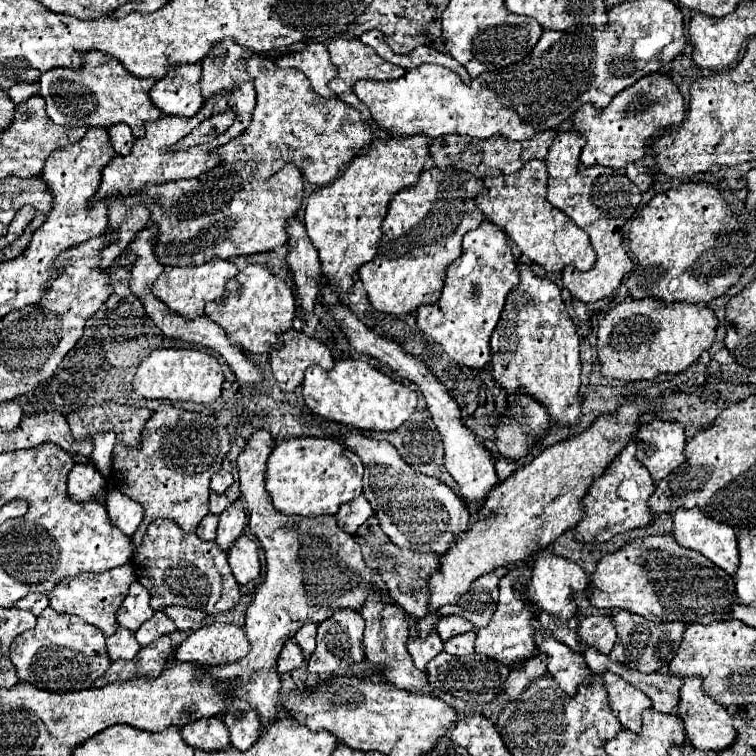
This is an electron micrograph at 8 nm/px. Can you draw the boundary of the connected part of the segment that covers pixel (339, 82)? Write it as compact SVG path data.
M335 37L335 39L329 39L329 41L325 43L325 47L327 47L329 55L331 55L333 65L339 69L337 77L329 81L329 89L335 91L335 95L337 95L343 103L347 103L347 105L359 109L361 115L363 115L363 103L361 103L361 101L355 97L355 93L353 93L353 85L355 85L359 79L391 81L391 79L399 79L399 77L405 75L405 69L403 69L403 67L387 63L385 59L381 59L371 47L367 47L367 45L361 43L359 39L343 39L343 37Z

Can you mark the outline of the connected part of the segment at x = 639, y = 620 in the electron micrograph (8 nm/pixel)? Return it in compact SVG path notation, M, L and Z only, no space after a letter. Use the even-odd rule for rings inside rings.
M617 611L613 615L613 625L617 627L617 643L615 643L613 651L609 653L609 657L615 659L617 663L621 663L629 669L641 671L641 673L655 673L663 665L667 665L675 657L679 643L683 639L683 631L685 631L685 623L681 623L681 621L655 623L655 621L647 621L641 615L629 613L629 611Z

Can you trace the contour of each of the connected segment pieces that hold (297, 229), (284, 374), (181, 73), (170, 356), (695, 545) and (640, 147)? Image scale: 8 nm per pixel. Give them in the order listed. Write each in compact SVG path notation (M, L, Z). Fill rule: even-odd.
M293 219L287 225L289 233L289 255L287 265L295 275L297 295L301 299L301 307L305 317L313 315L313 307L319 293L319 281L321 281L321 269L319 269L319 255L313 247L313 243L307 237L307 231L299 219Z
M295 329L283 335L283 349L269 353L269 365L281 391L295 391L309 365L319 365L329 371L333 363L331 351L319 339L307 337Z
M201 63L181 65L169 69L167 77L159 79L151 89L149 99L163 111L163 115L193 117L201 105L203 97L199 91Z
M157 349L141 361L133 379L133 391L143 399L195 403L213 403L221 395L221 385L223 371L219 361L213 355L195 349Z
M693 507L693 509L679 509L671 517L673 517L673 523L675 523L673 535L675 535L675 539L677 539L677 543L681 547L699 551L701 555L711 559L717 567L725 569L731 577L735 575L735 571L739 567L739 549L737 549L737 537L735 537L733 527L729 527L725 523L717 523L717 521L705 517L697 507Z
M651 73L639 79L635 85L617 93L609 107L597 109L589 103L575 113L573 129L587 139L581 151L579 167L587 169L593 165L607 165L621 171L627 163L635 163L645 157L647 141L653 141L663 131L681 125L683 117L683 95L673 79L663 73Z

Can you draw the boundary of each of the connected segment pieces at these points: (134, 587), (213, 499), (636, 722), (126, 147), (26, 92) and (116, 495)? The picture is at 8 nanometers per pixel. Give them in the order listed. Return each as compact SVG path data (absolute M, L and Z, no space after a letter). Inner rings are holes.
M131 583L129 595L117 609L117 623L129 631L137 631L147 619L151 619L153 609L149 607L149 591L141 583Z
M215 491L209 493L209 513L221 515L221 511L225 511L229 507L231 507L231 501L227 499L227 495L219 495Z
M605 673L603 681L613 715L621 721L625 729L633 733L641 731L641 715L645 709L651 707L651 699L645 693L641 693L641 689L629 685L615 673Z
M117 123L117 125L109 127L109 139L111 139L111 145L113 145L117 155L129 155L131 153L135 137L125 123Z
M17 83L15 87L11 87L9 91L7 91L7 95L11 97L11 101L13 103L23 103L23 101L27 101L33 93L37 93L39 91L39 87L37 87L37 83Z
M109 489L105 505L111 523L119 527L127 537L131 537L137 531L139 523L143 521L143 507L133 499L121 495L121 491L117 489Z

